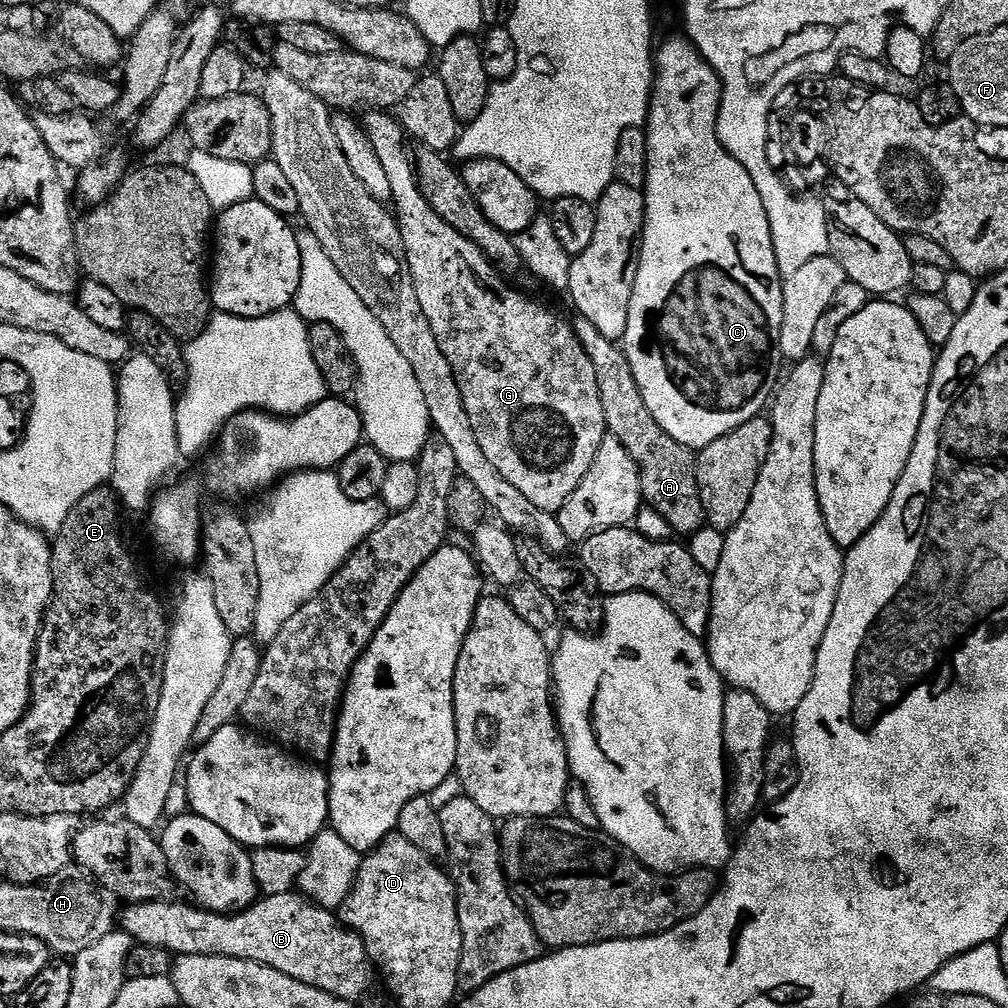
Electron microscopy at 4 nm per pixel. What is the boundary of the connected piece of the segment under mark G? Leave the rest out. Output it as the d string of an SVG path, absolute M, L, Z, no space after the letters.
M368 110L363 115L364 132L374 146L374 154L378 154L378 162L386 166L392 191L390 204L402 234L402 246L414 278L418 303L422 306L422 314L426 314L426 322L430 322L430 330L434 330L434 338L438 338L442 354L446 354L446 362L450 362L450 370L454 370L466 414L470 414L470 423L478 437L478 446L482 446L494 470L529 502L534 502L538 510L559 513L574 490L578 490L582 478L586 478L586 470L590 470L590 462L594 462L594 454L598 454L598 446L602 446L602 438L608 432L594 362L586 358L586 350L582 350L582 342L578 342L567 319L564 321L558 313L511 288L508 285L511 283L500 275L474 242L438 218L416 181L416 165L410 148L408 152L404 145L406 133L399 119L384 110Z

